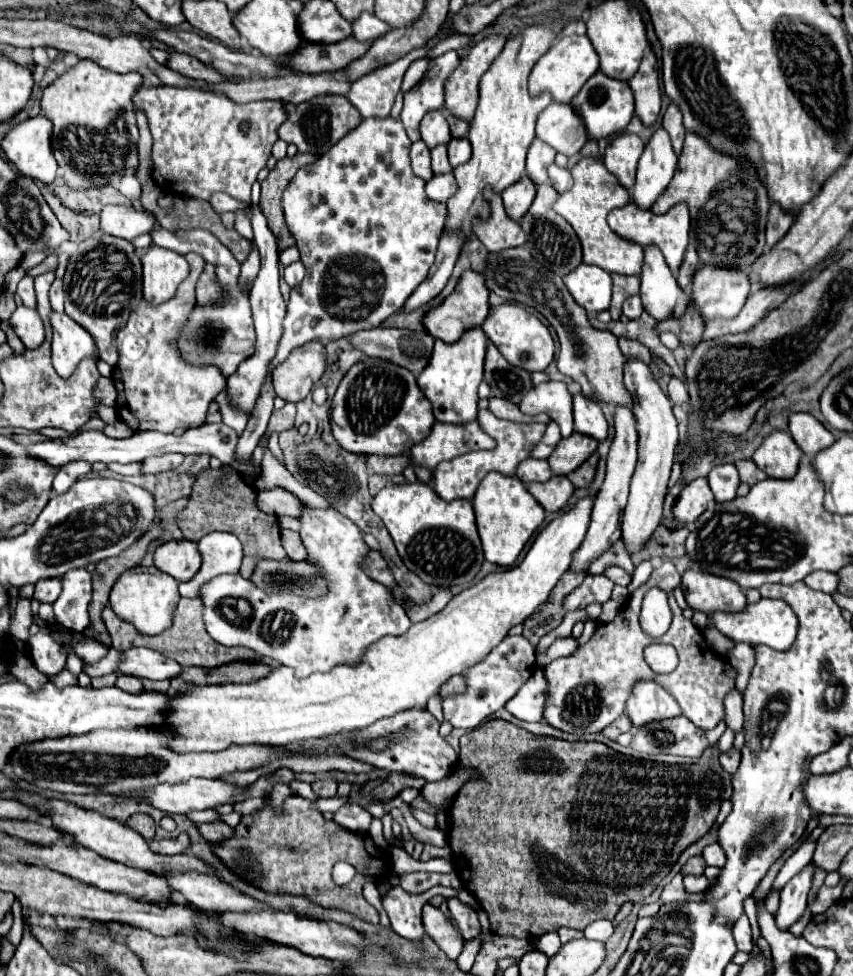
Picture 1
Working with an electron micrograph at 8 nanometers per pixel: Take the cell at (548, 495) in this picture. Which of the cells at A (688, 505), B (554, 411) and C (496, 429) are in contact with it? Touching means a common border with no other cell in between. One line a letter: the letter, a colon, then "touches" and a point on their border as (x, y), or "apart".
A: apart
B: apart
C: apart

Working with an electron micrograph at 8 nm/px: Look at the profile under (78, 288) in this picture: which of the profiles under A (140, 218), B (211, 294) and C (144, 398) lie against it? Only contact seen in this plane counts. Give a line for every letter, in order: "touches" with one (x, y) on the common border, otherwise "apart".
A: touches (116, 236)
B: apart
C: touches (119, 329)

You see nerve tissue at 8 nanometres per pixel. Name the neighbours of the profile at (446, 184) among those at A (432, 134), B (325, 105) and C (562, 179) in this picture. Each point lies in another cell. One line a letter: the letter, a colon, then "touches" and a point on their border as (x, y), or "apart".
A: apart
B: apart
C: apart

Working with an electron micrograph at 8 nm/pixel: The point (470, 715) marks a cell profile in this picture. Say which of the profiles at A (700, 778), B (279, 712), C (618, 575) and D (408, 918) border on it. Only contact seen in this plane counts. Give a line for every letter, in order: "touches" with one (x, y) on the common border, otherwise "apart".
A: touches (476, 726)
B: touches (487, 655)
C: apart
D: apart

